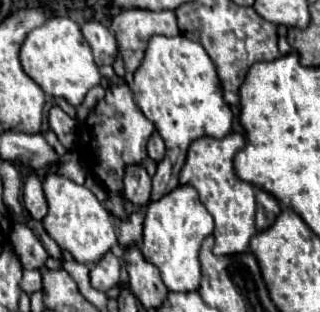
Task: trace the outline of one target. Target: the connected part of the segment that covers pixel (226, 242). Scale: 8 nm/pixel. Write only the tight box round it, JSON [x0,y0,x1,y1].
[179,133,255,255]

